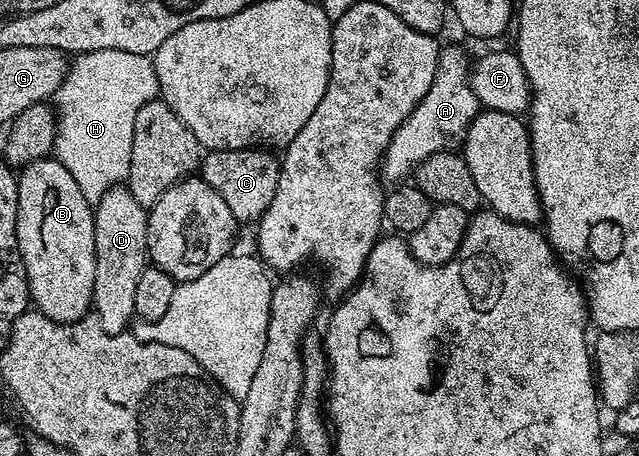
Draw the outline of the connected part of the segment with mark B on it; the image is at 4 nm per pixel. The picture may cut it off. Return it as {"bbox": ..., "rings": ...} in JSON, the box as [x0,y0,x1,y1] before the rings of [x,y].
{"bbox":[16,157,96,323],"rings":[[[55,157],[39,159],[28,164],[18,175],[18,217],[16,236],[18,249],[28,278],[30,303],[37,311],[55,323],[77,323],[92,311],[94,293],[94,229],[96,216],[90,199],[83,195],[78,183]]]}

